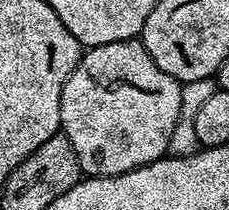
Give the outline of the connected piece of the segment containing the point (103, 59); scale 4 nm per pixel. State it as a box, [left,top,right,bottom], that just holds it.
[61,39,183,177]

